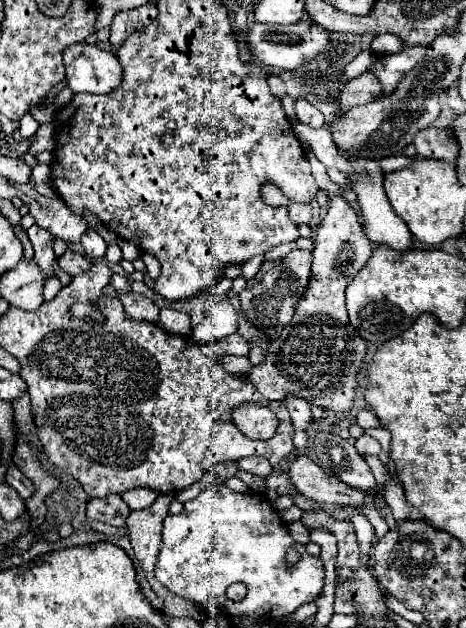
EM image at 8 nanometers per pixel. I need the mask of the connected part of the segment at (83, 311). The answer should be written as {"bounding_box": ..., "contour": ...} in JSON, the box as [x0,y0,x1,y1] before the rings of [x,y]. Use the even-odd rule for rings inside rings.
{"bounding_box":[69,303,105,323],"contour":[[[75,303],[69,309],[69,314],[75,318],[84,318],[88,317],[88,315],[93,319],[96,320],[98,323],[103,323],[105,321],[101,312],[95,310],[90,304],[88,303]]]}

